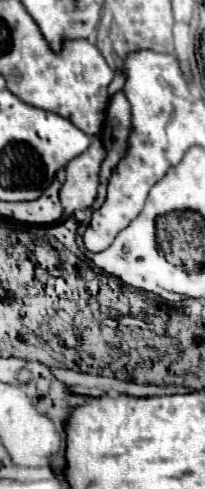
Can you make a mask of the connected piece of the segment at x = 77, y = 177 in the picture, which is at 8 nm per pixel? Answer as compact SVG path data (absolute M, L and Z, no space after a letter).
M99 137L91 139L87 151L77 159L71 159L65 167L65 183L59 191L65 217L71 217L77 209L87 209L97 197L99 185L99 165L105 159L105 149Z

